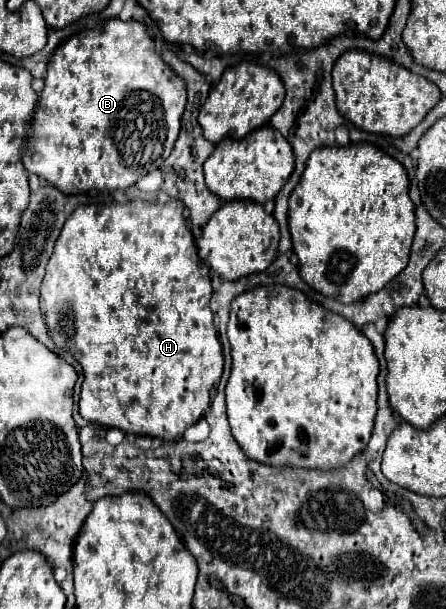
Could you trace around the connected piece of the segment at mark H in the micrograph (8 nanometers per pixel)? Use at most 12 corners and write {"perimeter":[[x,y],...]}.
{"perimeter":[[87,204],[41,282],[79,414],[181,438],[223,372],[183,204]]}

